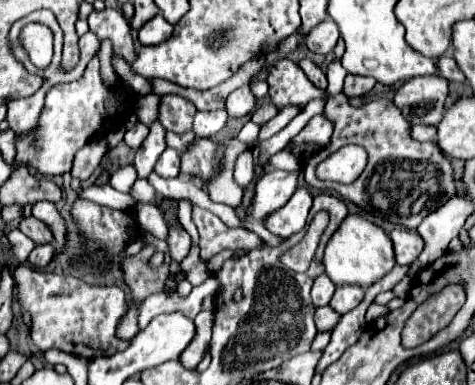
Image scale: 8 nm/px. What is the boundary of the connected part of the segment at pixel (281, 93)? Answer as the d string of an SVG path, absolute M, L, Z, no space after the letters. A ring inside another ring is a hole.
M288 58L268 66L266 82L268 82L268 94L270 98L274 98L274 104L278 108L284 108L288 104L306 106L308 100L324 96L324 92L312 86L312 82L304 76L300 66Z

